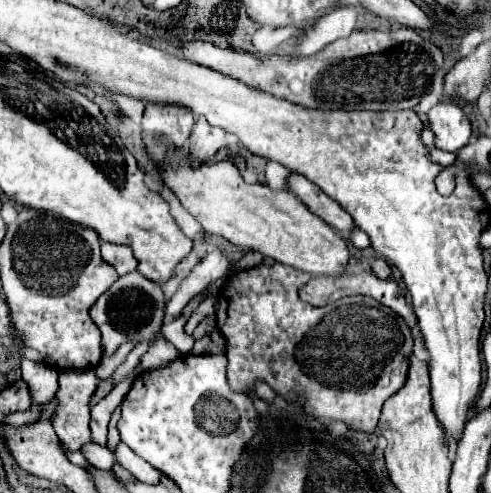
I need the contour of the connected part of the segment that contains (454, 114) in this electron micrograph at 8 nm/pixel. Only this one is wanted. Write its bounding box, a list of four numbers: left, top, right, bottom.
[428,99,470,151]

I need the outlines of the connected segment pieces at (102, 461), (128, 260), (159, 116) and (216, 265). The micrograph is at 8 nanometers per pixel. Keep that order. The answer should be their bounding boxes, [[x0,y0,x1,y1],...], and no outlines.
[[80,443,114,469],[101,242,136,277],[142,103,194,163],[165,249,230,317]]

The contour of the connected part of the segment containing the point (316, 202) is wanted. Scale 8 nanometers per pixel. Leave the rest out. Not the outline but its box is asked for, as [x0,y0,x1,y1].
[288,173,356,235]

